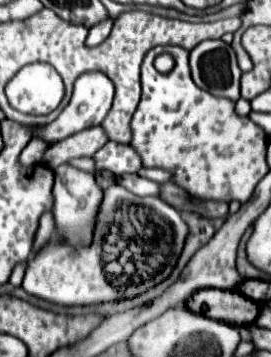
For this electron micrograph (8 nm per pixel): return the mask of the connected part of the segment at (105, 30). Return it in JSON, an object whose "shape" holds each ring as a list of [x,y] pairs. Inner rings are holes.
{"shape":[[[104,20],[104,22],[96,24],[96,26],[92,26],[86,38],[86,45],[90,47],[98,46],[100,42],[104,42],[108,38],[110,30],[112,30],[112,20]]]}

